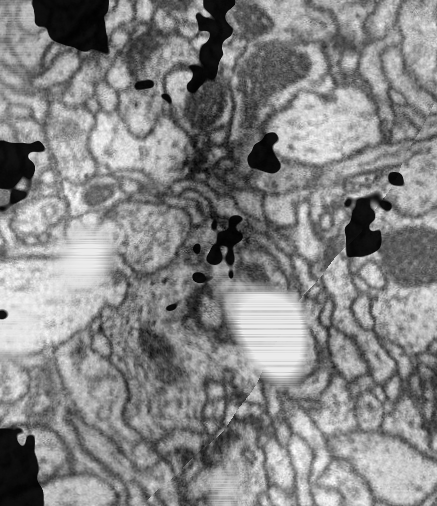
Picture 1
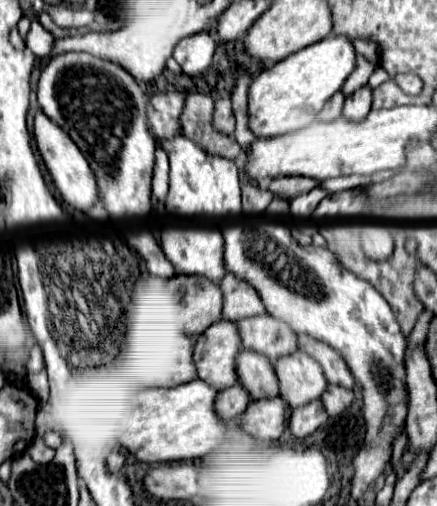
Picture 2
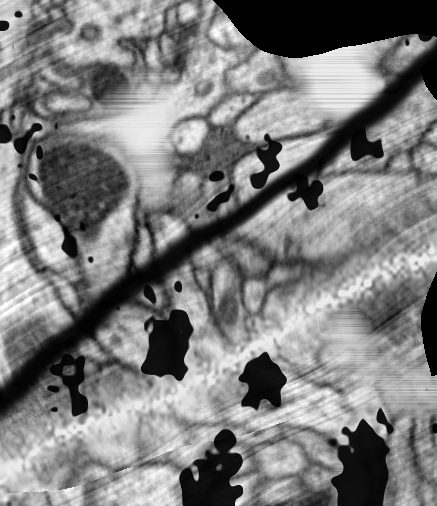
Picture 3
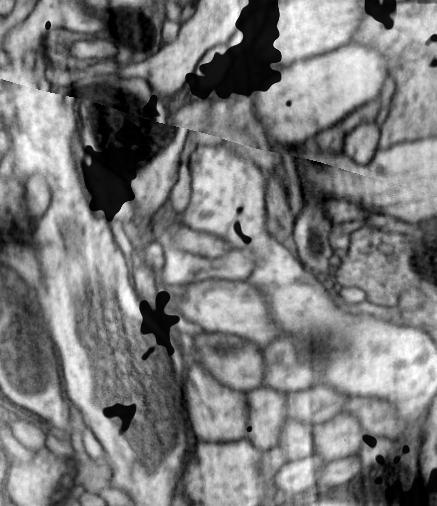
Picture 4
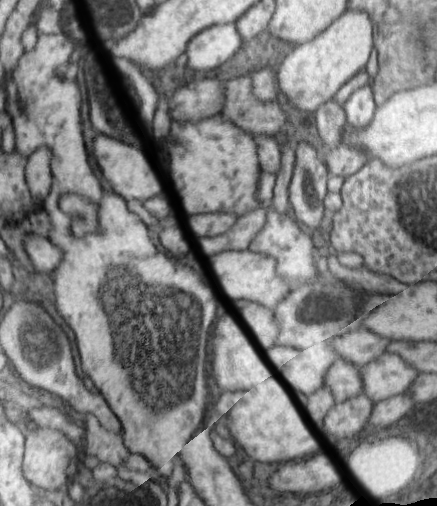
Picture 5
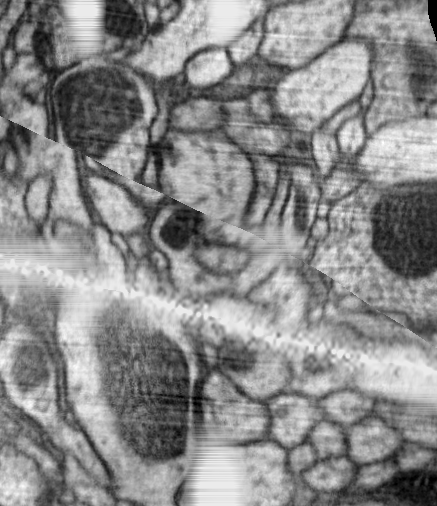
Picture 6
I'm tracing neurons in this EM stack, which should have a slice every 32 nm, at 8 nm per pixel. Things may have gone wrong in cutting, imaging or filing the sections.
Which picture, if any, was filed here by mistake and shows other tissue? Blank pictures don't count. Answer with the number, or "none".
1

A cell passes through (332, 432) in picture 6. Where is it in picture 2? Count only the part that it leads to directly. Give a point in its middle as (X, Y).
(258, 376)

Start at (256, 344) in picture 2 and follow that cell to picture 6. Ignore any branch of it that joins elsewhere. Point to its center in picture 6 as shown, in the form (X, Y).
(348, 408)

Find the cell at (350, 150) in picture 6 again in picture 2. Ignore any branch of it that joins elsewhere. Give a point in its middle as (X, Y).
(357, 108)

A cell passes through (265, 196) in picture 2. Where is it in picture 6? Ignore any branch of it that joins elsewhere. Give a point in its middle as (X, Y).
(267, 168)

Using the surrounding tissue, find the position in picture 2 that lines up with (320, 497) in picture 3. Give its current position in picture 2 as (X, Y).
(343, 419)

